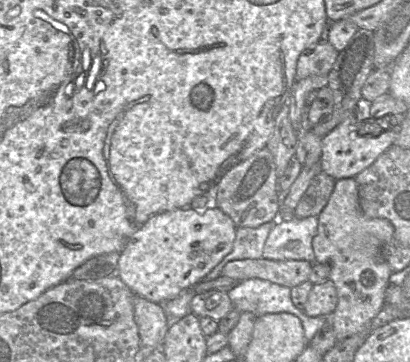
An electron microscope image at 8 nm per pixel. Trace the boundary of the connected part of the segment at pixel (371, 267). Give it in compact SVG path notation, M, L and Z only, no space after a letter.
M343 178L335 181L333 193L317 218L318 228L312 241L312 247L315 263L326 264L330 267L329 280L336 287L338 302L334 312L329 315L329 322L337 341L339 341L365 329L386 303L386 289L393 271L383 257L383 247L391 240L394 227L387 219L370 218L363 214L355 178Z

